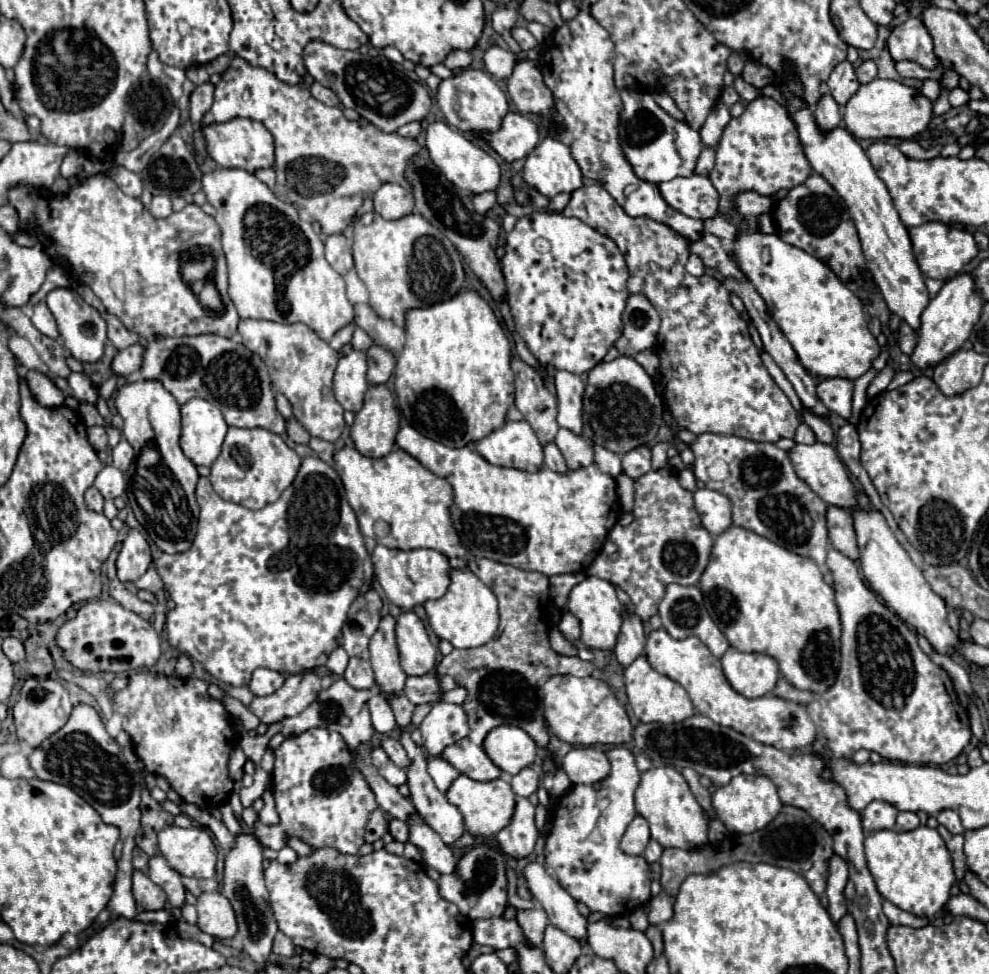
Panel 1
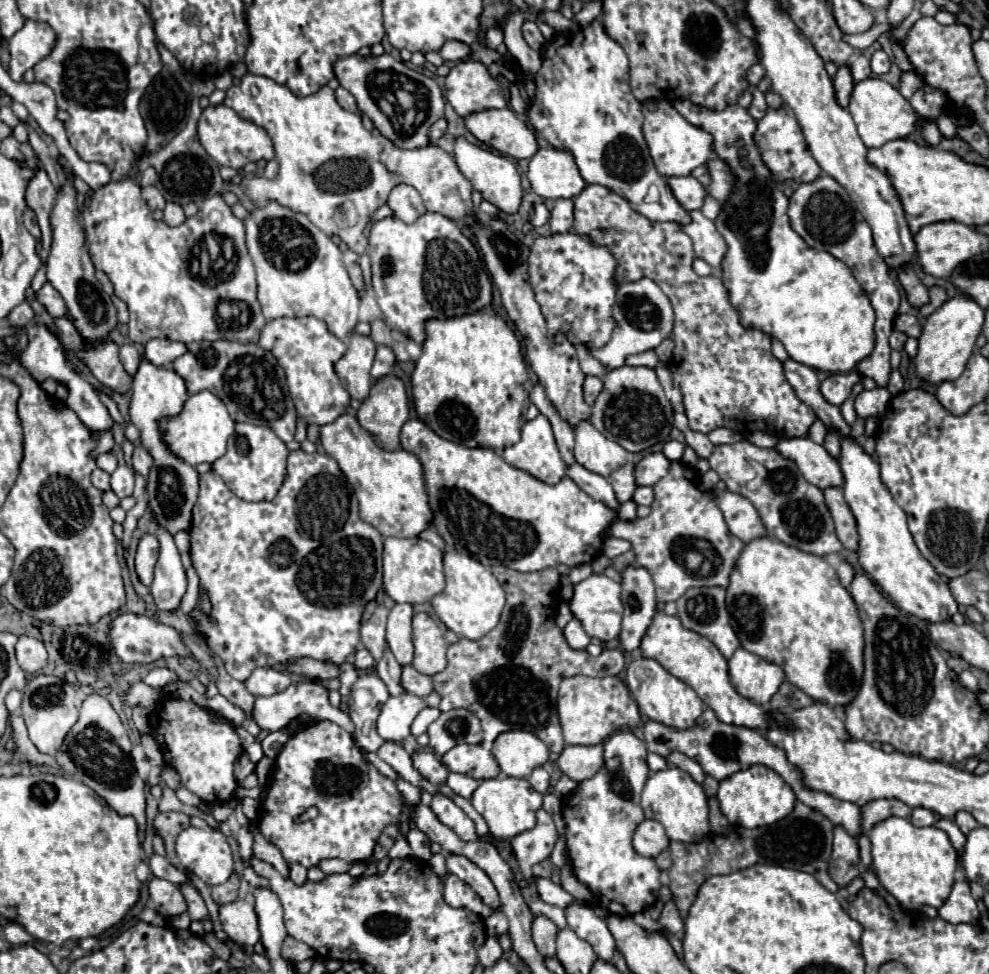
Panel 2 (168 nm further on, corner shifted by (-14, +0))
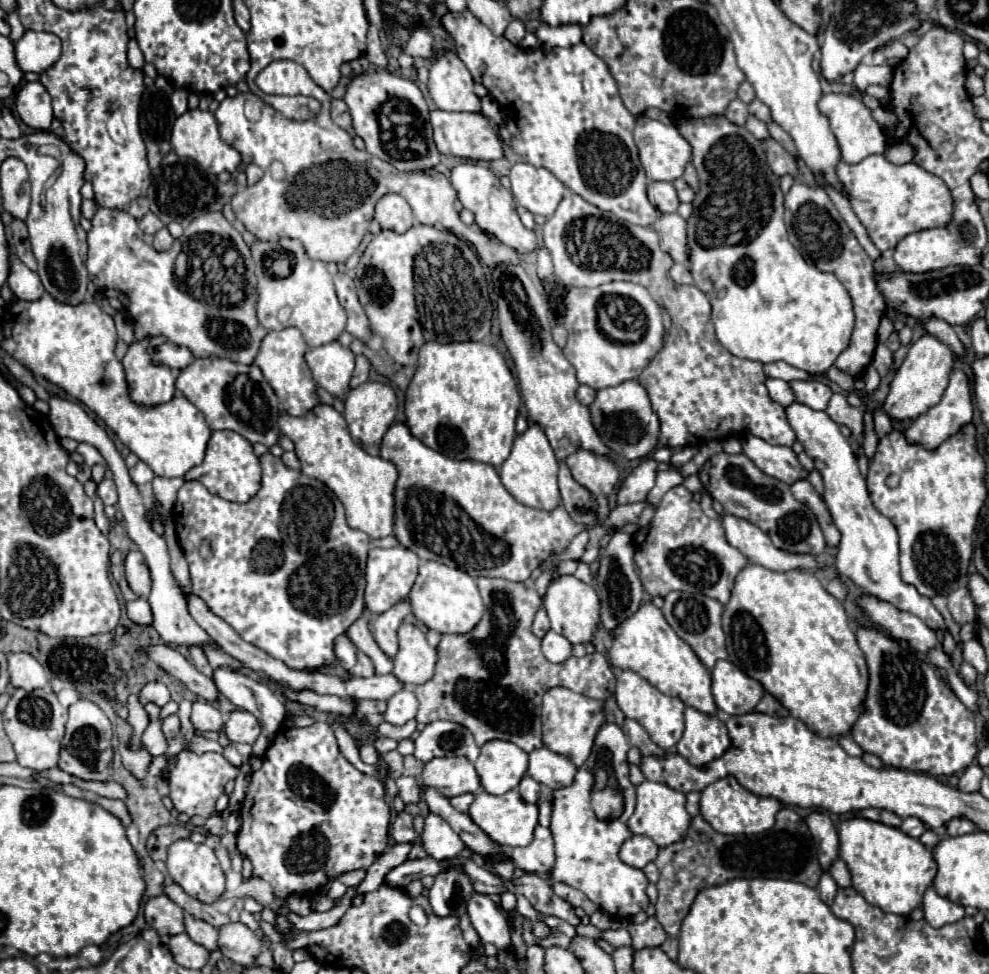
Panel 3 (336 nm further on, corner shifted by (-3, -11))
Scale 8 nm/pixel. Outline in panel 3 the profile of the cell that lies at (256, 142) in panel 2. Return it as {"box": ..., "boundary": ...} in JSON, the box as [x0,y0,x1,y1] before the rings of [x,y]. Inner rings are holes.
{"box":[171,108,241,174],"boundary":[[[199,108],[187,110],[183,116],[179,116],[175,120],[175,126],[171,132],[171,144],[179,156],[199,162],[201,168],[205,168],[207,172],[213,172],[213,174],[221,174],[221,172],[233,174],[237,170],[237,166],[241,164],[241,154],[233,146],[229,146],[221,140],[215,116],[211,112],[203,112]]]}

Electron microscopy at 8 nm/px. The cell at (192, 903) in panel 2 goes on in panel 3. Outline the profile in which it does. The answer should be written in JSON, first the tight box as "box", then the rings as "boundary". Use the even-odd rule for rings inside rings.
{"box":[185,914,217,952],"boundary":[[[185,914],[185,932],[189,934],[193,942],[205,946],[209,952],[217,950],[217,928],[215,926]]]}

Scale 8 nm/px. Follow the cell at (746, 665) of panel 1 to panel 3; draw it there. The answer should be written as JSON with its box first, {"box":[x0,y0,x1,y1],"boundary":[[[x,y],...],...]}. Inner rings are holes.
{"box":[711,660,763,716],"boundary":[[[719,660],[711,670],[711,676],[715,704],[729,716],[753,712],[763,696],[761,684],[751,676],[745,676],[745,672],[729,660]]]}

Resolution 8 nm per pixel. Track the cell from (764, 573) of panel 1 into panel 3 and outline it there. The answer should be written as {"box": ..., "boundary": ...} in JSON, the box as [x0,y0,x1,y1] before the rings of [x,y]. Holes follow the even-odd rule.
{"box":[723,564,869,736],"boundary":[[[747,564],[733,584],[731,600],[725,604],[723,632],[727,636],[729,660],[747,676],[759,680],[795,718],[803,720],[821,736],[849,734],[861,714],[869,680],[867,664],[843,604],[823,588],[813,572],[773,572],[757,564]]]}

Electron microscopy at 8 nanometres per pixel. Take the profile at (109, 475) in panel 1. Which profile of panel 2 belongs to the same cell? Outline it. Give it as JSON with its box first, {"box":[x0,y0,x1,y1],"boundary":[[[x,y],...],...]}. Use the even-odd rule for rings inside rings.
{"box":[110,465,134,499],"boundary":[[[120,465],[112,475],[110,475],[110,487],[112,491],[124,499],[128,495],[132,495],[134,491],[134,471],[126,465]]]}

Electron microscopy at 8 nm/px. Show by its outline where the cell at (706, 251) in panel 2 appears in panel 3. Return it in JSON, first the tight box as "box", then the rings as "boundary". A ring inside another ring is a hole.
{"box":[653,214,689,264],"boundary":[[[663,214],[653,224],[653,230],[659,234],[663,252],[667,252],[679,264],[689,264],[689,244],[685,236],[685,220],[679,214]]]}

